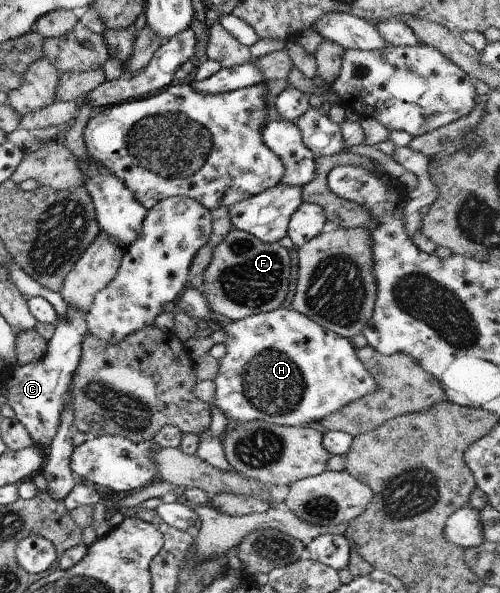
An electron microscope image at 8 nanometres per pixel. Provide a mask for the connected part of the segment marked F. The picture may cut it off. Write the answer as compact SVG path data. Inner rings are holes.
M232 228L223 241L211 248L211 261L200 274L201 290L212 311L227 319L238 320L278 308L291 275L288 249L277 242L263 243L253 235Z

